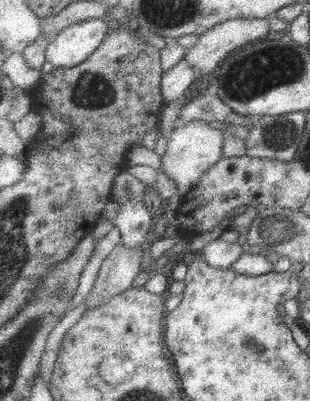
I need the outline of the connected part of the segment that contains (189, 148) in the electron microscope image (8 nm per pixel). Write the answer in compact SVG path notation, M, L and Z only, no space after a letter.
M201 120L191 121L183 126L177 126L172 134L172 140L167 147L166 153L161 157L162 172L174 181L180 195L183 197L194 190L207 171L215 166L223 157L225 146L225 133L217 128L211 128L211 124Z

